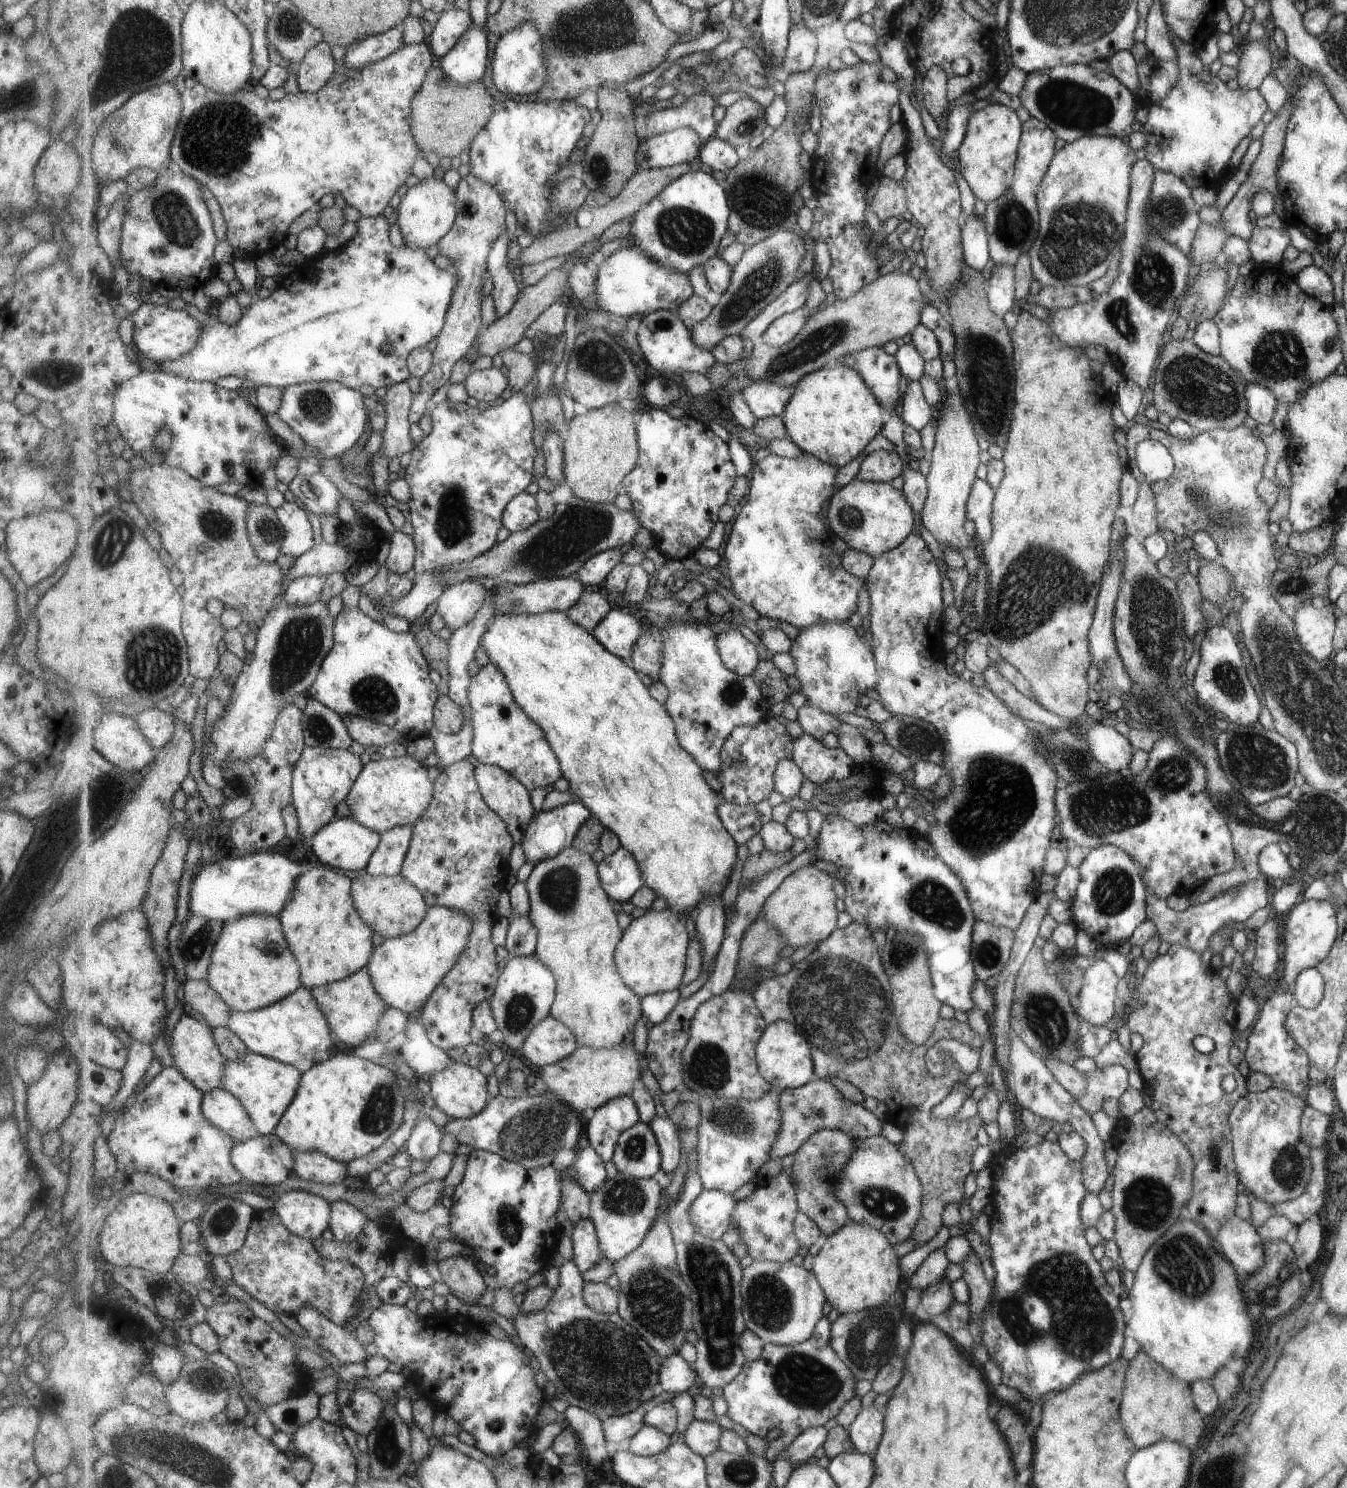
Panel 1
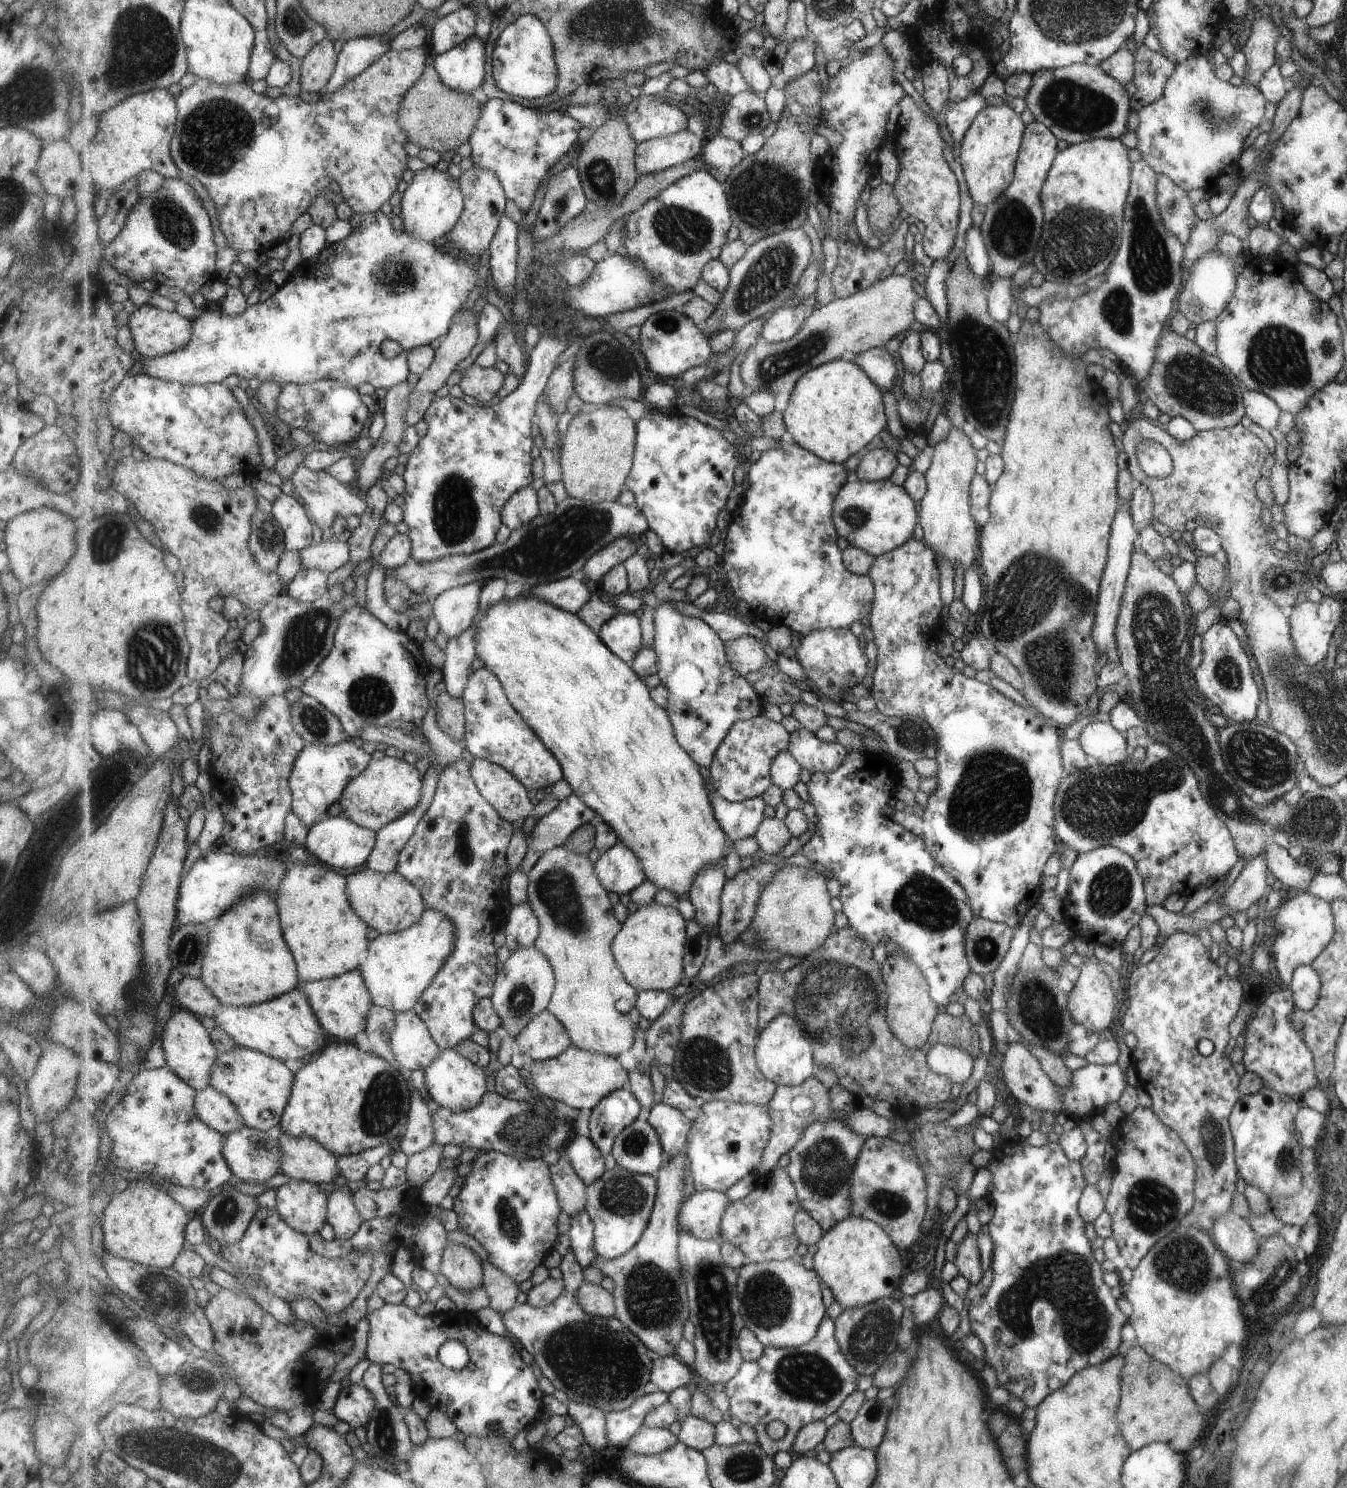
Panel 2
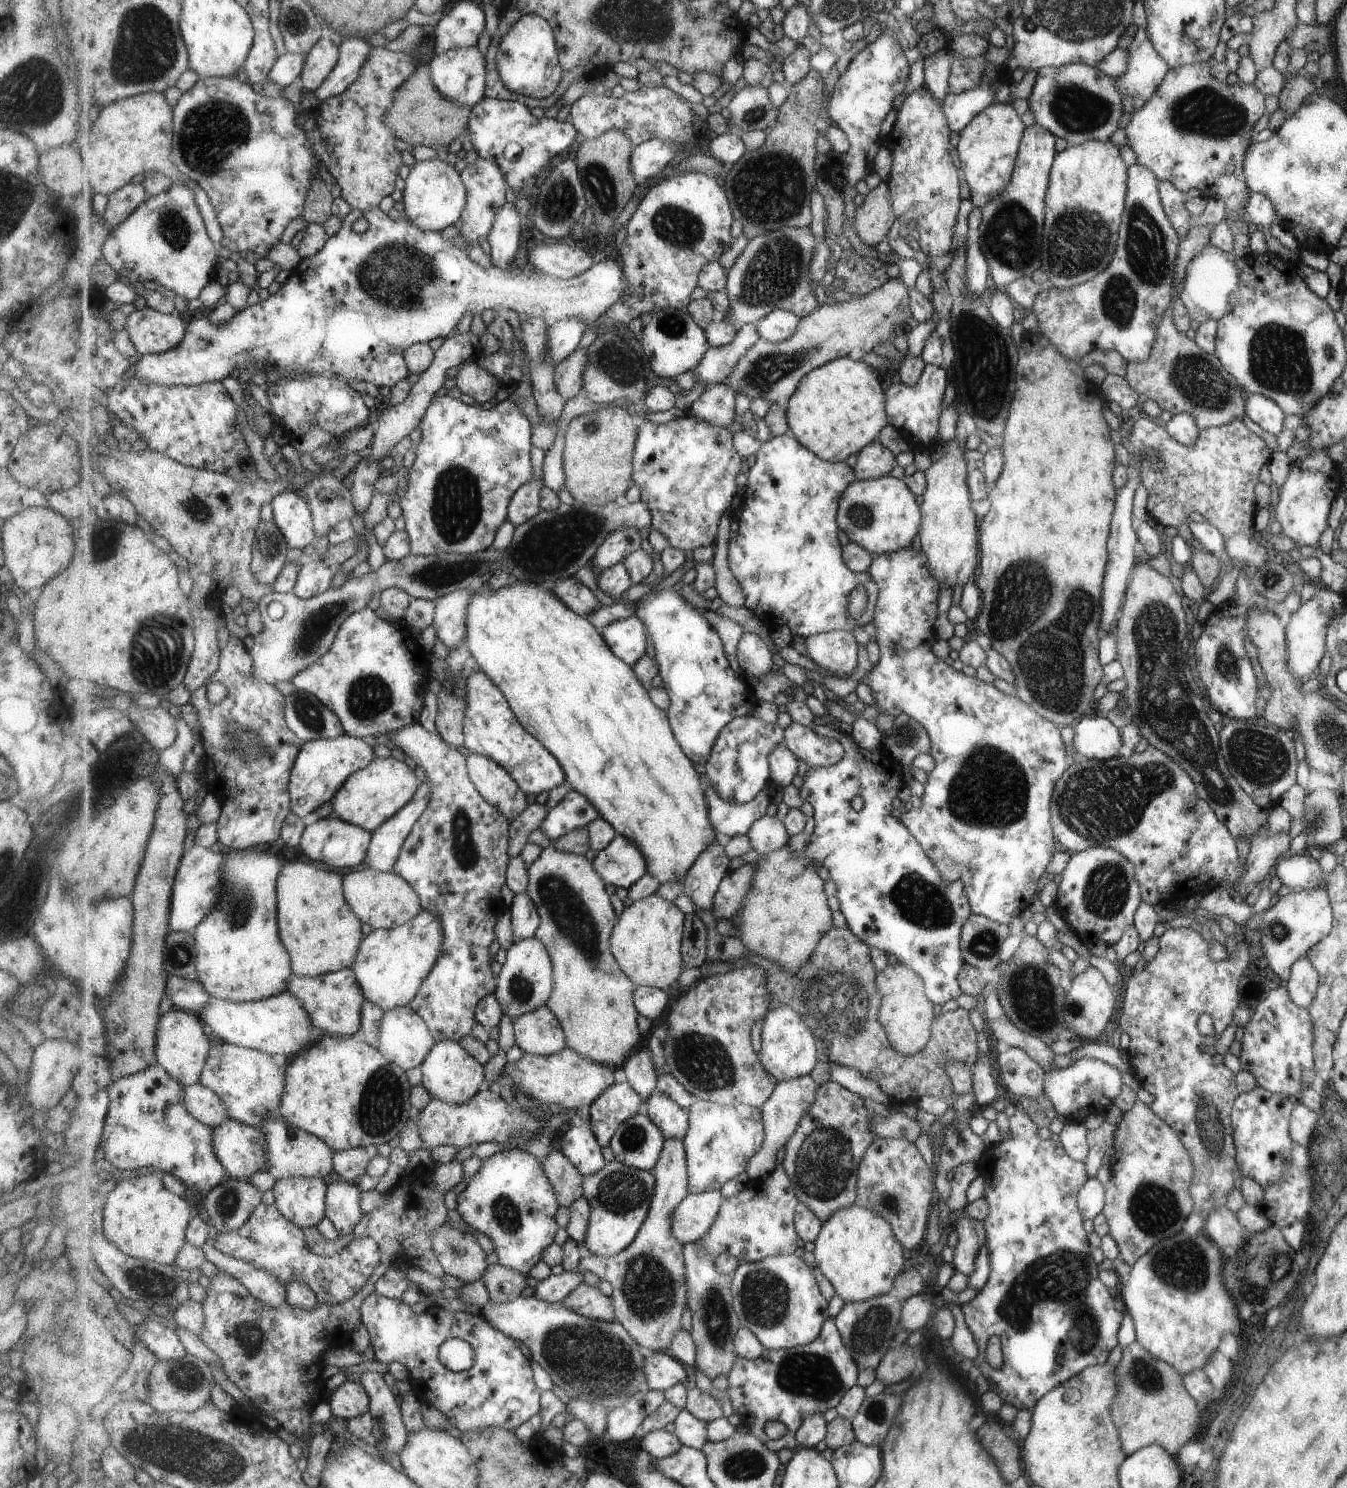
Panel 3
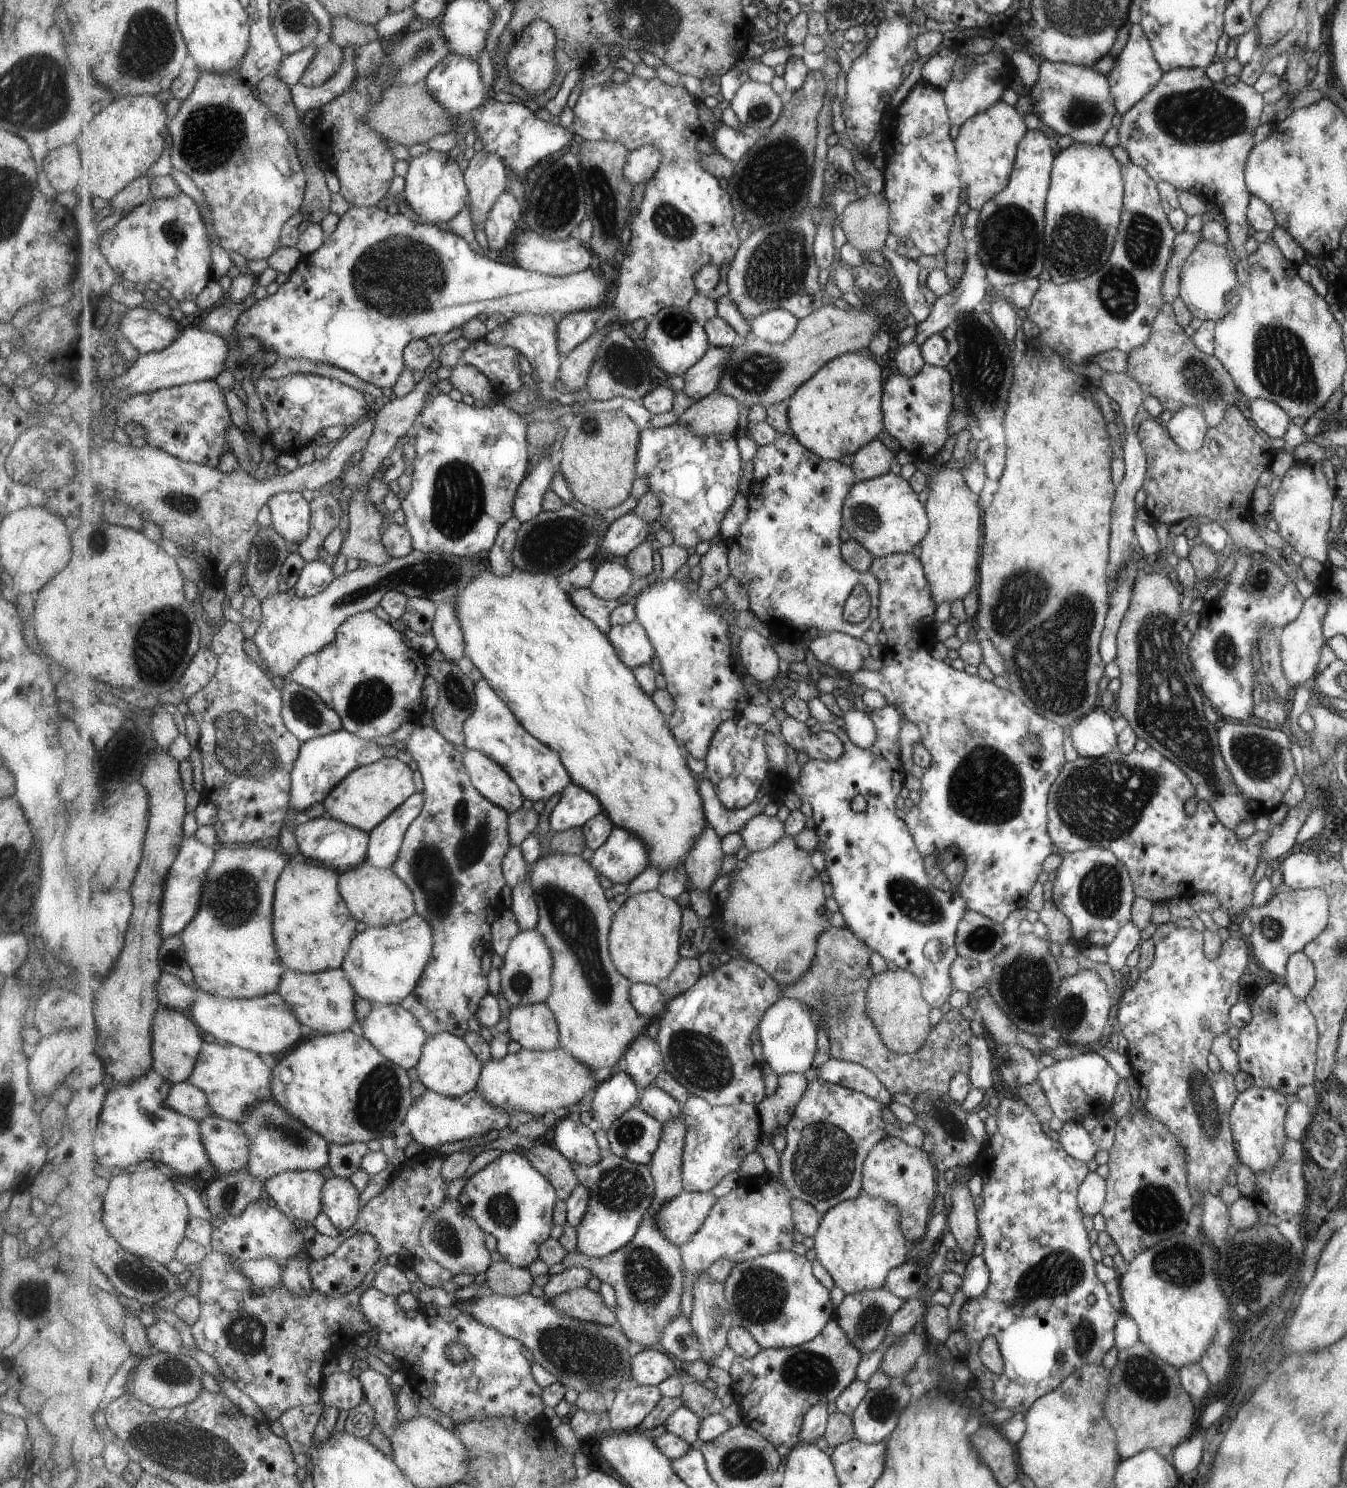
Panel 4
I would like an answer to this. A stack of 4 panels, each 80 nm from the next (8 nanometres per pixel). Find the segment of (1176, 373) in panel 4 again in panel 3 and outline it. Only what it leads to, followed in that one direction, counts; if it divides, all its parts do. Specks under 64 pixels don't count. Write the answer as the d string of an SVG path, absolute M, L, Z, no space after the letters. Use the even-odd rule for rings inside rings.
M1171 306L1165 309L1157 324L1156 338L1147 360L1128 362L1125 370L1124 379L1140 397L1154 400L1161 410L1167 410L1172 415L1189 413L1199 431L1226 425L1245 414L1243 386L1221 366L1214 354L1206 353L1196 341L1177 330Z

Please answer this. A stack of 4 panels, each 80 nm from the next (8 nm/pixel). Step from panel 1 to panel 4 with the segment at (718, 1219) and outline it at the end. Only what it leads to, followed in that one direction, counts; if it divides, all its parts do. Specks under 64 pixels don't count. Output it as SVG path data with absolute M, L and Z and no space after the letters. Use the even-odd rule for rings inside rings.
M683 1191L661 1208L656 1216L658 1227L675 1244L688 1243L708 1219L717 1199L711 1191Z

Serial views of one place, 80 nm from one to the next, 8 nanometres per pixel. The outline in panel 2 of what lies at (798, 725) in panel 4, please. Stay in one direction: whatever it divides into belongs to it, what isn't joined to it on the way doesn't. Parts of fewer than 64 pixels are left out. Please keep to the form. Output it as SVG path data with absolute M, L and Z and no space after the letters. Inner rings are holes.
M805 727L792 733L789 751L811 774L836 771L850 753L838 740L822 742Z

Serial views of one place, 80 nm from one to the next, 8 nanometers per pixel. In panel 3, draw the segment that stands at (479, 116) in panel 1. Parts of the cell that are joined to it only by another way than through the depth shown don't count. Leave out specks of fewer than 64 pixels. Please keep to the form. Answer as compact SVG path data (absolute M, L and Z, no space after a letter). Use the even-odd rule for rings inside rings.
M421 65L417 72L405 82L397 91L397 100L393 108L389 109L384 121L391 125L398 138L411 147L425 145L426 147L448 147L453 140L457 140L467 130L472 114L472 106L462 105L457 101L447 98L437 90L430 71L430 65Z

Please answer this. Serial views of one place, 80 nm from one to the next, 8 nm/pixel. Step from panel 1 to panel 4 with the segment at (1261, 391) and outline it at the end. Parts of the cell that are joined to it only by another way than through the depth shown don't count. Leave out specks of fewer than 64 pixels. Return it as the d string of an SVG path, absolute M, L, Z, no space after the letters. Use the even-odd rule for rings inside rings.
M1261 398L1250 400L1247 414L1253 420L1253 424L1257 430L1265 432L1269 439L1282 438L1281 434L1285 432L1290 418L1285 410L1281 409L1272 401L1263 400Z

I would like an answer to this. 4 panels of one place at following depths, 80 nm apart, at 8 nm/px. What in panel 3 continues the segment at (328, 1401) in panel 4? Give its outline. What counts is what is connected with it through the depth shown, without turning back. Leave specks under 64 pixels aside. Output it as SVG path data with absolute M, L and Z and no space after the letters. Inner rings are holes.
M346 1381L327 1400L332 1414L346 1421L369 1412L371 1404L371 1397L361 1381Z

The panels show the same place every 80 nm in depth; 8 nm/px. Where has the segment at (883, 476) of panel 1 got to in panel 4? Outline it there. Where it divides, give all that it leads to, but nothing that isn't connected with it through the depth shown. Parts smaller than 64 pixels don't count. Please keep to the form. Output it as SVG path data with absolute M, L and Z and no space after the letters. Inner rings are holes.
M877 437L856 452L852 467L859 481L868 481L887 473L891 460L893 460L893 454Z

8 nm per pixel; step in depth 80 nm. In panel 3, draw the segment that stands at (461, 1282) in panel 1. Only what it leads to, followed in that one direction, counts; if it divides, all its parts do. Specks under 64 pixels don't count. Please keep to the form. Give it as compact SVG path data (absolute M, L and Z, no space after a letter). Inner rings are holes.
M443 1224L432 1233L432 1243L446 1274L466 1284L484 1278L487 1254L475 1236Z

